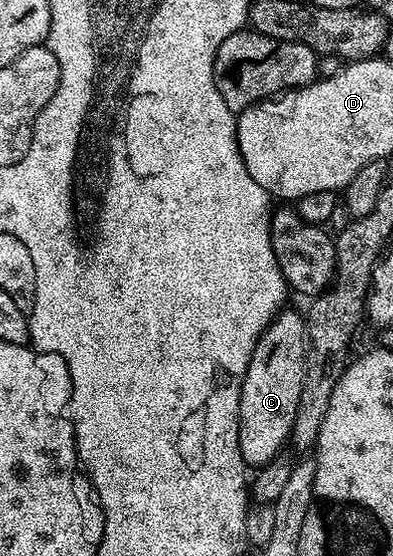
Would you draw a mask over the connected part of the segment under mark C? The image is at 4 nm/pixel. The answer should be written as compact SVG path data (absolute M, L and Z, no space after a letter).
M278 311L275 319L263 330L251 362L245 366L245 374L239 380L237 409L239 410L239 440L237 451L243 454L246 465L260 466L269 464L282 455L281 448L293 435L295 414L299 410L299 394L303 394L303 374L305 373L305 318L299 311Z

